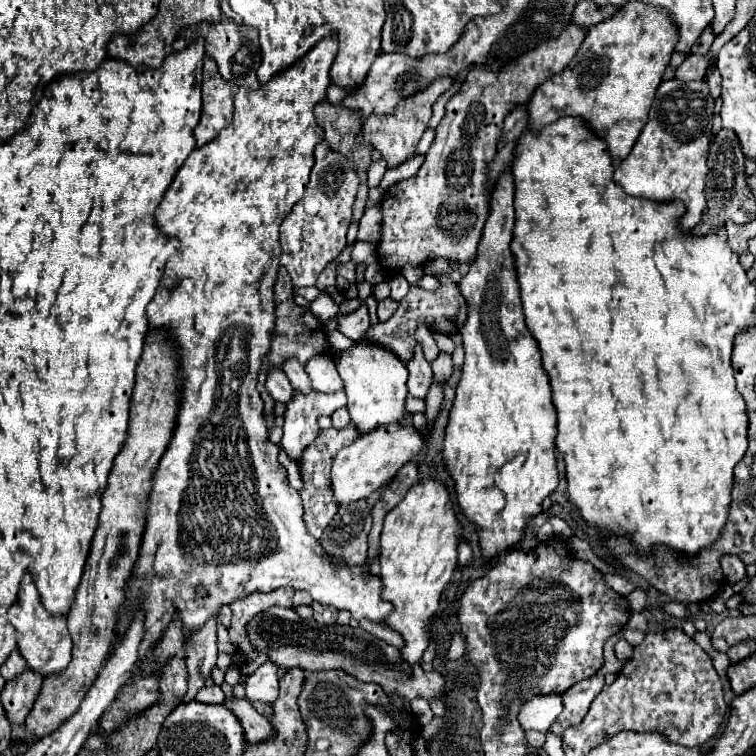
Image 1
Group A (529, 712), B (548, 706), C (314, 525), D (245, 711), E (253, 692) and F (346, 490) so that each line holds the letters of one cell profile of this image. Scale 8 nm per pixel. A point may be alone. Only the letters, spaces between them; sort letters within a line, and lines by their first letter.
A B
C
D
E
F

